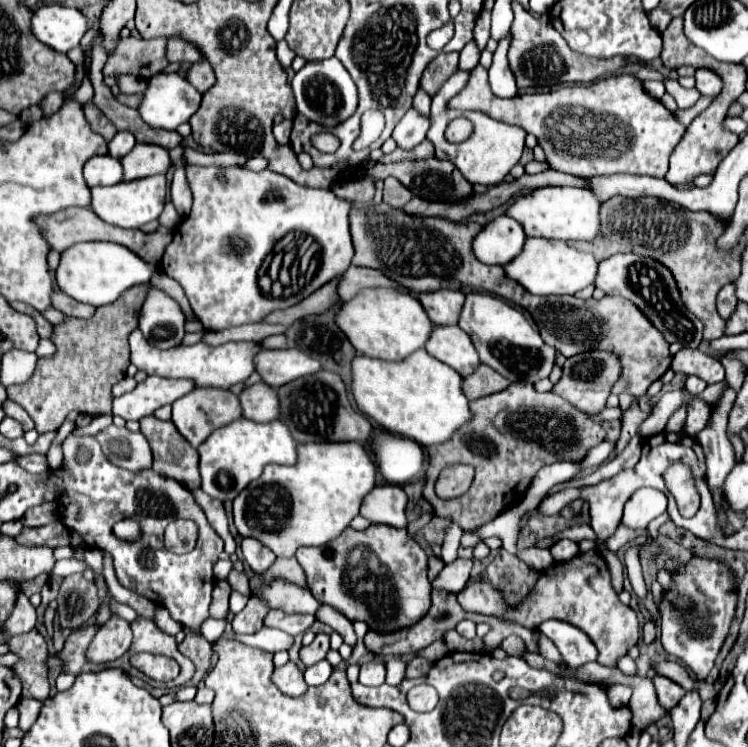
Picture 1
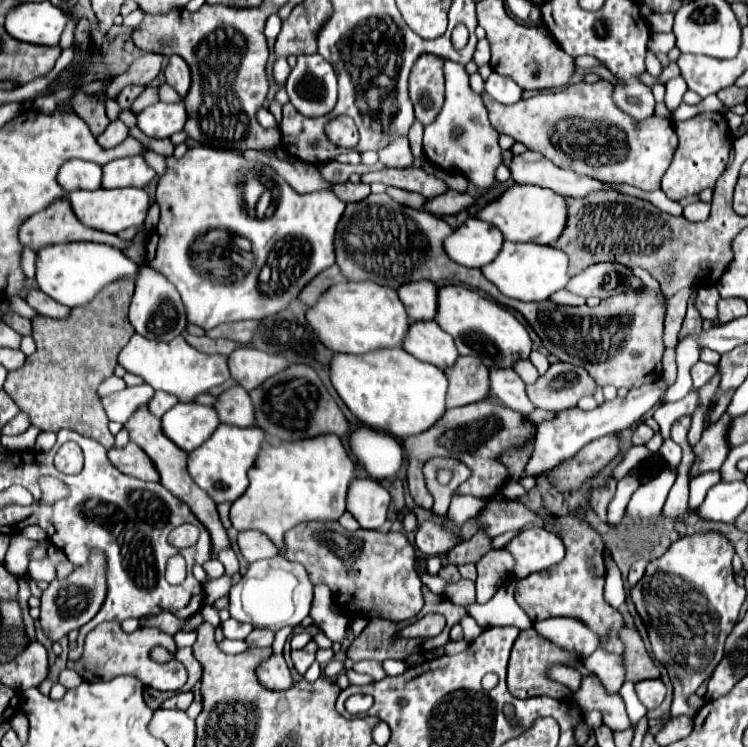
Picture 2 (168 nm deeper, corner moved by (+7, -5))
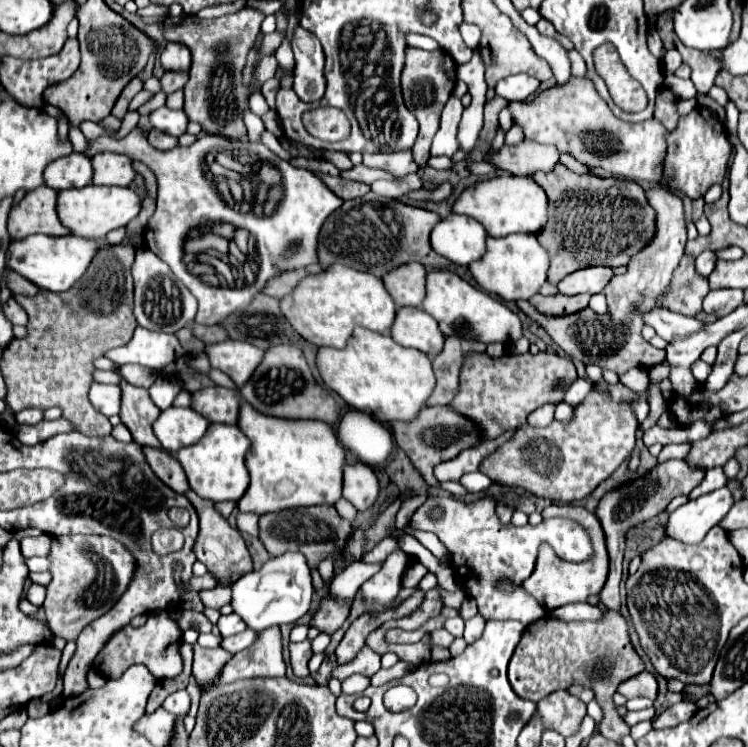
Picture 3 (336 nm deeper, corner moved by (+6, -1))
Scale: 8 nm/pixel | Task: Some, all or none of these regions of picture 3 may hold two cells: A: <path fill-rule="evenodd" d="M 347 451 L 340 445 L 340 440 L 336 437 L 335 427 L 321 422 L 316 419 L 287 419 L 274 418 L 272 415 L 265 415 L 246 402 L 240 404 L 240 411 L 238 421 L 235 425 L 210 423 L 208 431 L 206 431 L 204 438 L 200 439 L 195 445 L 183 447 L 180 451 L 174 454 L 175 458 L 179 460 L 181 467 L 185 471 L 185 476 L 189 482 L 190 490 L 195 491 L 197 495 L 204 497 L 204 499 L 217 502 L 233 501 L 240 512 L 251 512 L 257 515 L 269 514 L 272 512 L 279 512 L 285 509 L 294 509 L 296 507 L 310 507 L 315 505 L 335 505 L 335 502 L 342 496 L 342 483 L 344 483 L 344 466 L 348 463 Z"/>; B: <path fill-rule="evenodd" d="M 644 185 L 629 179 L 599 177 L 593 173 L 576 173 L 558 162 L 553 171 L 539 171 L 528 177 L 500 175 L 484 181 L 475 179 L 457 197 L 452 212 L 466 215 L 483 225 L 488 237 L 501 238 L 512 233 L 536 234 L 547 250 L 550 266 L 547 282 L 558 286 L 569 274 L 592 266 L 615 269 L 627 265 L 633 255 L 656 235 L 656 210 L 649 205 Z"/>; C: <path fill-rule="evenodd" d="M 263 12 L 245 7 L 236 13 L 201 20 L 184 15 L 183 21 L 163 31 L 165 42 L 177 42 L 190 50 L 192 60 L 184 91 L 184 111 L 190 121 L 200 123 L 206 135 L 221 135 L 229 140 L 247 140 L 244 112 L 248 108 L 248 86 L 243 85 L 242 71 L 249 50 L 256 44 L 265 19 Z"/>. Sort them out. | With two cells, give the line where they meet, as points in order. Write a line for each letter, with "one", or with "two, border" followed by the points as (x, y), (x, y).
A: two, border (237, 424), (250, 442), (249, 449), (244, 455), (249, 482), (238, 502)
B: two, border (528, 177), (541, 188), (547, 199), (546, 222), (536, 234)
C: one

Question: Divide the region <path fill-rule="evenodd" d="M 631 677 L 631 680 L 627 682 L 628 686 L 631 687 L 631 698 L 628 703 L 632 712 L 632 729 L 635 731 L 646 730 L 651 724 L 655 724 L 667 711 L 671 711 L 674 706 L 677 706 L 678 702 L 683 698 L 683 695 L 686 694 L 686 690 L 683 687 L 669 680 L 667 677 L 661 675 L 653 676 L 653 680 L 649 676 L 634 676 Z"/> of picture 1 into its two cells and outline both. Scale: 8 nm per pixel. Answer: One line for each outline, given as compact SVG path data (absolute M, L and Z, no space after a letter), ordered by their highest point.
M661 675L653 676L653 685L655 685L656 697L658 698L659 705L665 709L665 711L671 711L674 706L677 706L678 702L686 694L686 690L683 687L669 680L667 677Z
M634 676L627 682L631 687L631 698L628 703L632 712L632 729L646 730L666 714L665 709L659 705L656 697L655 685L649 676Z

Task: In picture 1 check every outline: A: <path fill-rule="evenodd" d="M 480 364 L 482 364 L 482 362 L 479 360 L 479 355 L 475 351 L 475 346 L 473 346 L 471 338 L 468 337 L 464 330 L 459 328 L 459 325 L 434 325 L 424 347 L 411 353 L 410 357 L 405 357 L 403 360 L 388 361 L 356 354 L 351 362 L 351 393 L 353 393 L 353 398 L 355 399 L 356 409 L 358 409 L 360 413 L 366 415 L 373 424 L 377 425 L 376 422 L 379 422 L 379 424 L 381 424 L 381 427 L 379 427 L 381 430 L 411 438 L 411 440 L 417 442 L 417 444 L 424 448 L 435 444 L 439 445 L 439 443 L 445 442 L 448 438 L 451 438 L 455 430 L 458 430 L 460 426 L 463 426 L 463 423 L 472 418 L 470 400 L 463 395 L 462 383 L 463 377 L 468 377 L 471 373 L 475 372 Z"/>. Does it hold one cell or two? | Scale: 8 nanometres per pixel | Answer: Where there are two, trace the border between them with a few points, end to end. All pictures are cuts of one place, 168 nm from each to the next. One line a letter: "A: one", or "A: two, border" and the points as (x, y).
A: two, border (423, 347), (431, 355), (452, 367), (462, 377)

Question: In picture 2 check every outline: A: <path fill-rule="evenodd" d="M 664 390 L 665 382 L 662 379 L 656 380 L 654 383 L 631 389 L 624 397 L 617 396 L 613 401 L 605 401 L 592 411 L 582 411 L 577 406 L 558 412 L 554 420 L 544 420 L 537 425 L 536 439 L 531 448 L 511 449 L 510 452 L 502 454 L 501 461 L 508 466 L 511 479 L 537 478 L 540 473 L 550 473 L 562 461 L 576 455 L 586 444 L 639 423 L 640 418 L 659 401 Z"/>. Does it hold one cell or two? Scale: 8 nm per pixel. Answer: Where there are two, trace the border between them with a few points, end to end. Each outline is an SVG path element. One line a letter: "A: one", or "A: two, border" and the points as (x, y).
A: two, border (531, 448), (532, 452), (519, 475), (520, 477)

